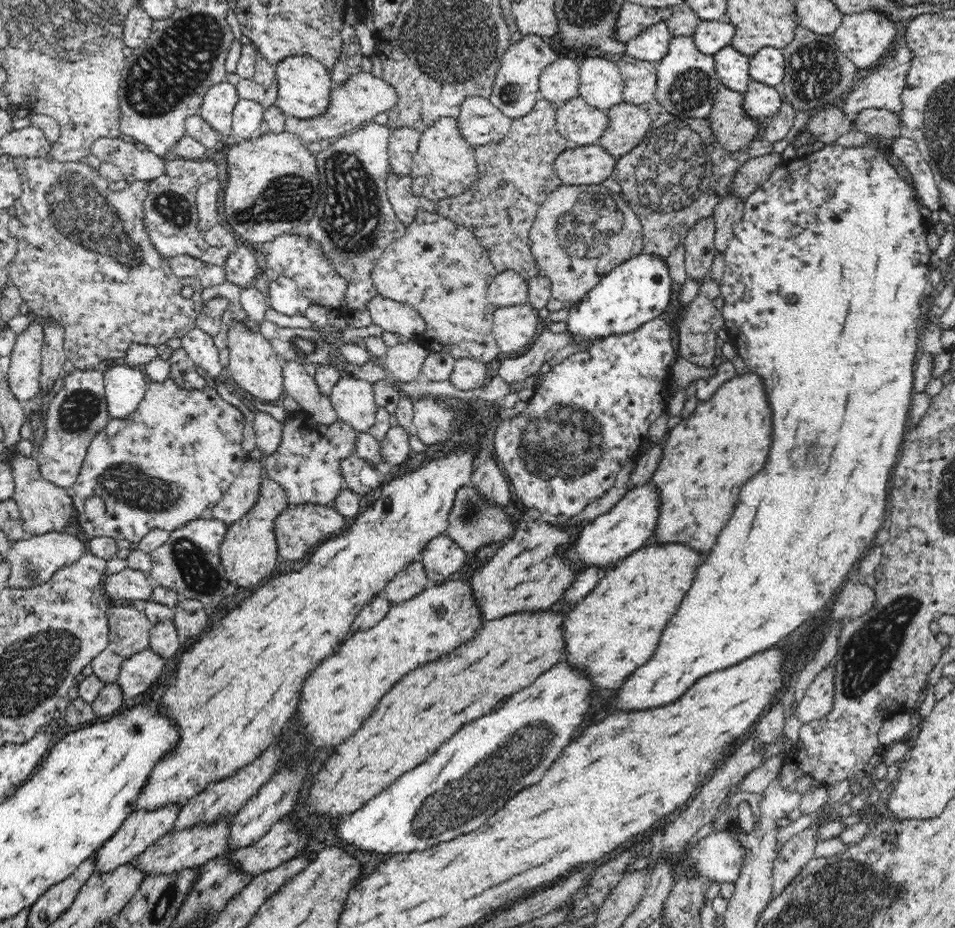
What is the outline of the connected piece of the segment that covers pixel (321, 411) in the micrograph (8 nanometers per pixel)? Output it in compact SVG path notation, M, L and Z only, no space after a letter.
M292 361L284 364L284 386L286 394L294 398L302 411L307 413L318 424L332 424L338 420L329 395L319 391L318 383L304 366Z

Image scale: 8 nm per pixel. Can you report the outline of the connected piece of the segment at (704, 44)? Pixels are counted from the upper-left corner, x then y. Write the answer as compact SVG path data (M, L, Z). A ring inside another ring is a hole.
M727 19L700 21L692 37L700 52L715 55L731 44L735 32L735 26Z

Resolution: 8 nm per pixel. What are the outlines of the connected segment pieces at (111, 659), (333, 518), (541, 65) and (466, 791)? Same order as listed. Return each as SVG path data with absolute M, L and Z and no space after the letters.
M113 606L108 609L110 620L110 638L107 647L95 658L91 665L93 674L104 683L117 682L122 663L138 651L150 646L150 630L154 626L143 610L132 606Z
M328 505L292 506L282 511L275 522L275 535L278 543L280 560L299 561L307 554L312 554L320 543L332 538L336 532L342 532L348 521L336 509Z
M524 35L520 42L511 44L505 49L489 100L512 120L526 116L540 100L539 80L542 71L558 58L558 53L542 40L542 36Z
M556 664L536 678L530 686L516 692L500 710L492 711L466 723L448 742L444 742L428 760L399 776L378 796L344 818L334 829L336 838L374 854L398 854L424 851L439 843L480 828L489 816L502 808L520 790L536 784L562 748L578 732L584 714L592 702L592 684L586 674L576 672L568 664Z

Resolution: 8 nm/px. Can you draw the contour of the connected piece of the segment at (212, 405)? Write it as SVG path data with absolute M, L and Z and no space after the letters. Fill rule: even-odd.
M170 378L163 382L150 382L144 398L140 401L138 408L130 416L120 419L111 418L107 427L94 436L87 450L85 459L83 460L81 471L76 482L67 489L77 508L76 520L78 522L80 534L85 538L111 536L116 540L128 540L128 542L139 543L152 529L173 531L177 528L182 528L191 520L209 517L209 511L220 502L224 491L228 490L228 487L236 480L236 477L242 470L243 462L246 459L246 452L241 447L242 438L244 436L244 418L242 411L236 406L228 404L228 402L224 401L224 399L218 395L215 384L209 385L202 390L191 391L181 389ZM89 496L98 496L98 498L104 500L104 504L106 504L104 516L94 518L94 520L88 520L88 518L86 518L84 502L88 500Z

